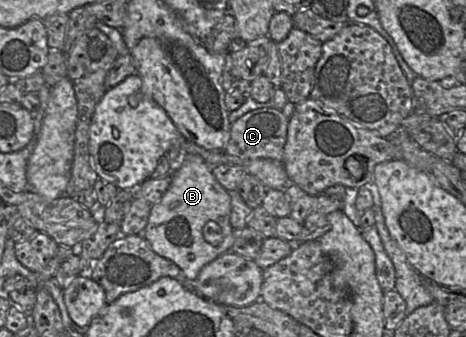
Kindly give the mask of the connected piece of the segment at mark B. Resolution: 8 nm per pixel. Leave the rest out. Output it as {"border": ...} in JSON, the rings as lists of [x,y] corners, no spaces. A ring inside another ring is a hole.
{"border":[[[183,154],[180,165],[172,171],[171,184],[160,201],[152,205],[142,236],[158,255],[173,261],[187,280],[195,281],[203,266],[231,250],[234,242],[230,223],[231,197],[214,177],[211,167],[196,154]]]}

